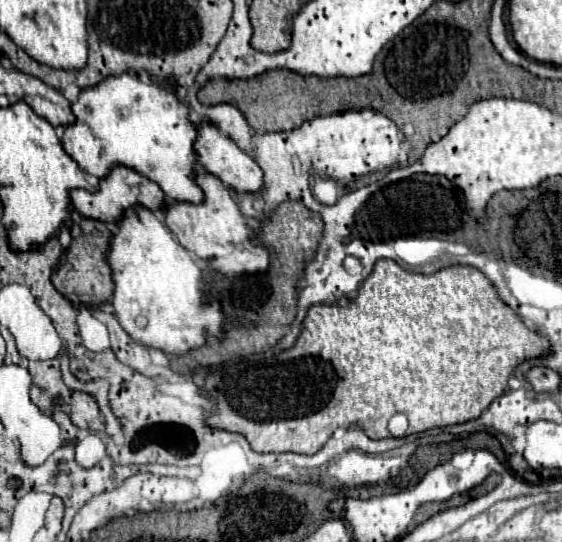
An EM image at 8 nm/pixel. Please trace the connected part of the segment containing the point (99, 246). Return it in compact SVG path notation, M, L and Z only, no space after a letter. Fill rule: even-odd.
M91 218L81 220L81 234L71 242L65 254L65 262L57 268L57 276L51 276L53 286L73 304L73 306L99 306L113 296L113 278L107 264L107 252L113 232L107 224Z

